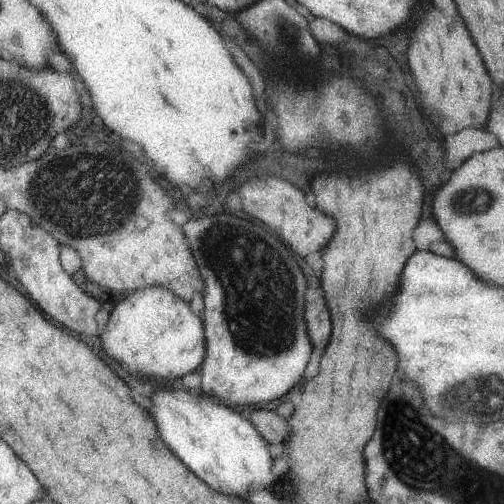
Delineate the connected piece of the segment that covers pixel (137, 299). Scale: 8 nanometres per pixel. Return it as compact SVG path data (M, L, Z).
M155 286L145 288L139 292L132 292L119 302L109 313L107 332L103 332L103 346L109 350L111 356L117 360L123 360L131 366L131 370L141 370L143 374L157 376L159 382L169 384L175 378L182 378L189 372L195 372L196 368L202 366L207 354L206 324L199 314L191 310L191 304L183 298L179 298L173 290Z

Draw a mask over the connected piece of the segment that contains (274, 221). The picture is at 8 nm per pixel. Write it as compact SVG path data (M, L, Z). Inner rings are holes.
M279 176L251 178L239 186L239 196L243 200L243 208L251 216L259 218L261 222L274 229L291 248L297 248L295 252L299 252L302 258L313 252L321 253L335 236L335 232L329 232L329 218L321 214L319 208L309 207L305 200L305 192Z

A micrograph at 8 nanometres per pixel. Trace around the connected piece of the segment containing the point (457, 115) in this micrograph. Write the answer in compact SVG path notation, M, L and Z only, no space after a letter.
M433 4L427 6L411 32L409 44L409 62L421 86L423 100L445 118L441 126L443 134L455 134L467 126L483 126L493 104L493 80L463 16L449 16Z

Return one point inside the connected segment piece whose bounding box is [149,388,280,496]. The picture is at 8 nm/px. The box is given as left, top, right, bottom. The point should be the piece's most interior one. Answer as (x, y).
(222, 446)

